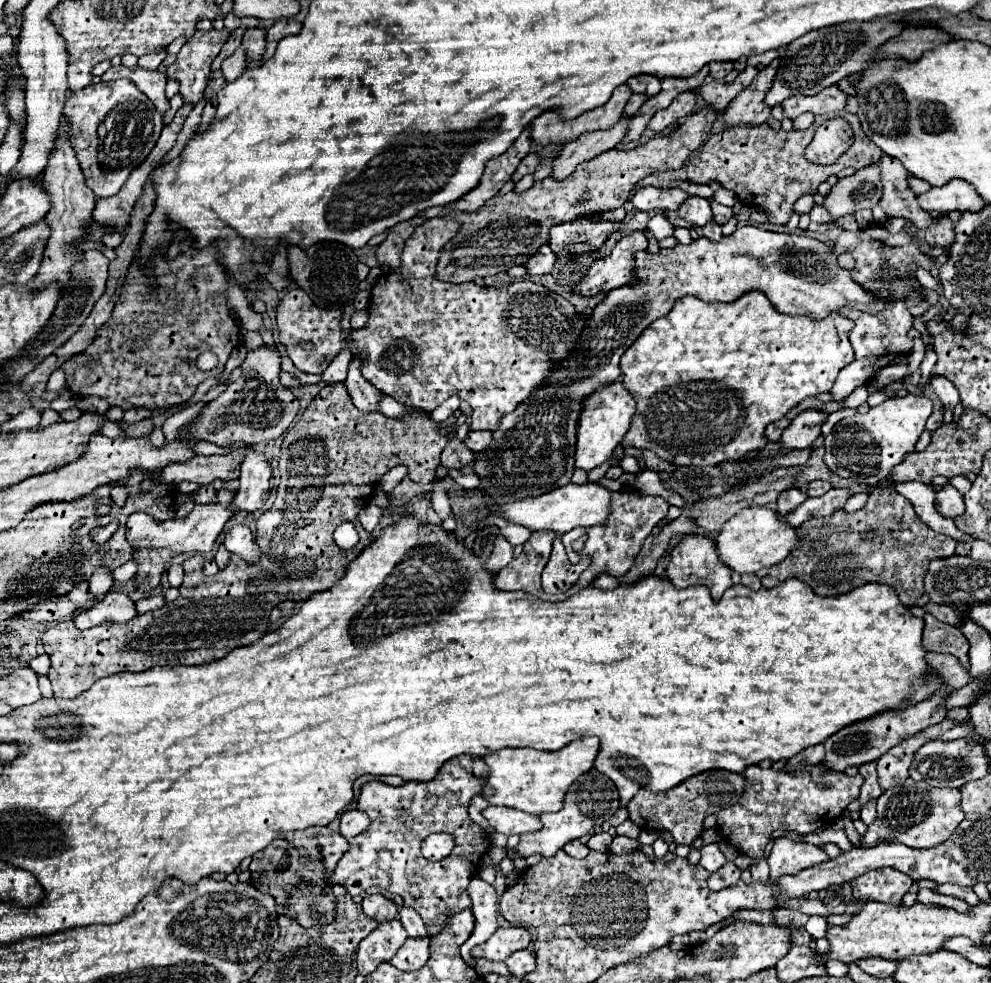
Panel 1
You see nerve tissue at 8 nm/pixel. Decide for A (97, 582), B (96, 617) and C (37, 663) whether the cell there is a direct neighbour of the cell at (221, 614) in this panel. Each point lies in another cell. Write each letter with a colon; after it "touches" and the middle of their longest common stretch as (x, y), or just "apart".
A: apart
B: touches (102, 624)
C: touches (49, 660)

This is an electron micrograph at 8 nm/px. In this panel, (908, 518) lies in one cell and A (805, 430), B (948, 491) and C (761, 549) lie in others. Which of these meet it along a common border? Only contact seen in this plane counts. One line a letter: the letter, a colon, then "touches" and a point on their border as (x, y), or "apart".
A: apart
B: apart
C: touches (789, 553)

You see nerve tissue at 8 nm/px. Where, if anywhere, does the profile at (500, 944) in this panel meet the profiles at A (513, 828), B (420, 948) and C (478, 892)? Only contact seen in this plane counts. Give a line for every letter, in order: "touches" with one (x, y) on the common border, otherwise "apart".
A: apart
B: apart
C: touches (481, 943)

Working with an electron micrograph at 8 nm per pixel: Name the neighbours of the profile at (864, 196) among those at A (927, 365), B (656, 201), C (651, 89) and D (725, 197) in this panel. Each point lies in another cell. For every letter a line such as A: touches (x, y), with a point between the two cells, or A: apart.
A: apart
B: apart
C: apart
D: apart

